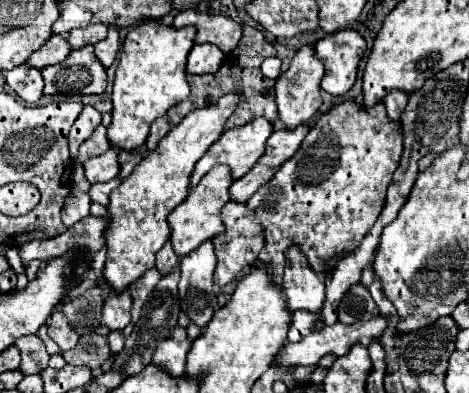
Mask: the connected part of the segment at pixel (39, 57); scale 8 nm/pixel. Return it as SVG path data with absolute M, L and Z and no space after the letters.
M51 35L43 47L39 47L37 51L33 51L29 55L27 65L35 67L35 69L43 69L47 65L55 65L55 63L63 61L65 55L69 55L69 51L71 51L71 47L63 35Z

